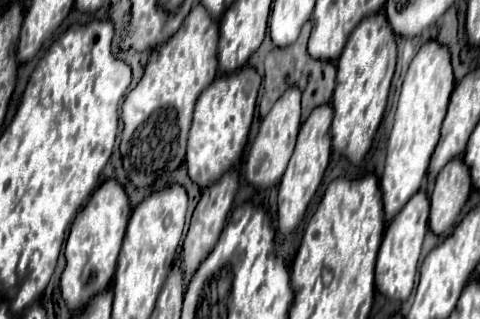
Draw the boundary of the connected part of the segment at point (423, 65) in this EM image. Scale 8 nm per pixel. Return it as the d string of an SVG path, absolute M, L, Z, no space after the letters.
M430 39L420 47L420 51L416 53L406 71L394 115L394 127L390 131L386 145L386 163L380 179L380 189L388 221L418 191L422 177L426 175L430 157L440 139L440 125L444 121L452 89L454 89L454 73L450 65L450 51L446 45L440 45L436 39Z

